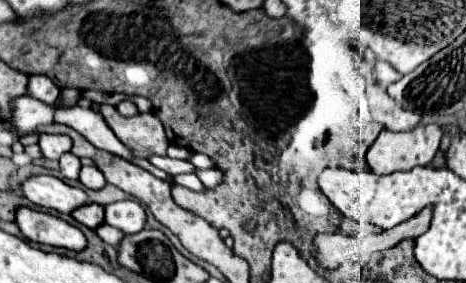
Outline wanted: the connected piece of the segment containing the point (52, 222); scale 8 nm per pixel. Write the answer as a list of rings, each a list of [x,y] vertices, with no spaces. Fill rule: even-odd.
[[[28,207],[18,209],[16,225],[20,227],[20,231],[26,239],[30,239],[30,241],[34,239],[34,241],[50,245],[50,247],[64,247],[68,251],[80,253],[88,245],[84,233],[78,227],[74,227],[58,217],[28,209]]]

